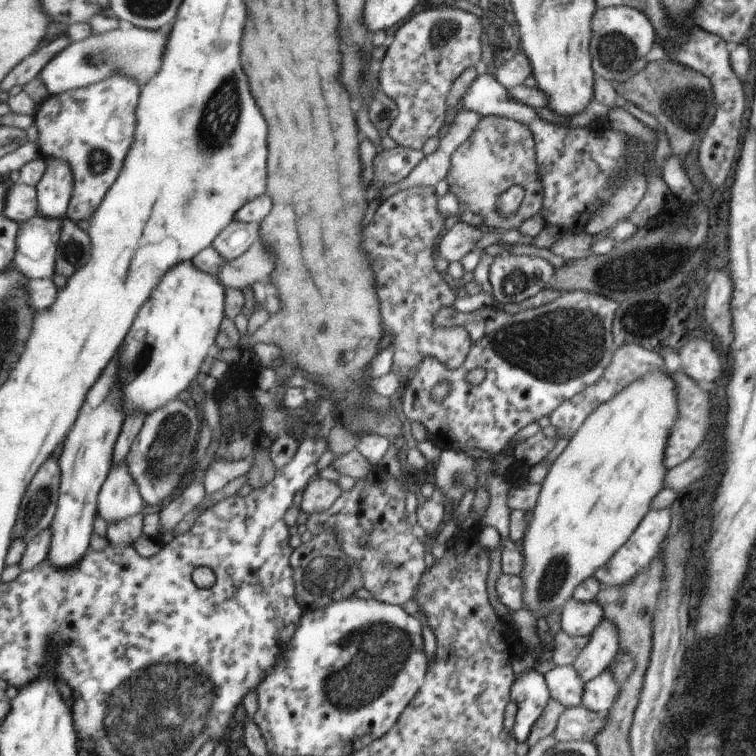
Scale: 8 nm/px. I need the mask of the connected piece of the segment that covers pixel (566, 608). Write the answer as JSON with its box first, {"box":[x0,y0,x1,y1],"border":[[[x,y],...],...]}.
{"box":[559,598,603,638],"border":[[[569,598],[563,604],[563,612],[559,614],[561,630],[573,638],[587,638],[601,620],[603,620],[603,612],[601,606],[595,604],[595,600],[587,604]]]}

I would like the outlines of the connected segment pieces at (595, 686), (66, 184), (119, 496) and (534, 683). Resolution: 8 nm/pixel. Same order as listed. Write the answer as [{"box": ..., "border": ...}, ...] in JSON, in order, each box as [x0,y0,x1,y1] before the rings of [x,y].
[{"box":[581,668,621,718],"border":[[[607,668],[597,678],[589,680],[583,686],[581,706],[597,714],[599,718],[605,718],[613,708],[613,704],[617,702],[619,694],[621,694],[621,684],[613,678],[613,670]]]},{"box":[39,160,75,218],"border":[[[45,160],[47,162],[47,172],[43,176],[43,180],[39,182],[39,206],[41,206],[41,214],[39,216],[47,216],[47,218],[65,218],[69,214],[71,208],[71,200],[75,194],[75,172],[73,166],[67,160]]]},{"box":[99,462,147,522],"border":[[[125,462],[115,464],[111,468],[109,480],[105,482],[103,490],[101,490],[101,498],[99,498],[99,514],[111,522],[119,522],[127,516],[135,516],[135,514],[145,514],[147,508],[147,500],[141,494],[141,486],[139,482],[133,478],[131,468]]]},{"box":[511,668,551,742],"border":[[[525,668],[521,674],[515,674],[511,698],[517,704],[513,736],[517,736],[517,742],[527,742],[531,726],[551,700],[543,674],[537,672],[535,668]]]}]

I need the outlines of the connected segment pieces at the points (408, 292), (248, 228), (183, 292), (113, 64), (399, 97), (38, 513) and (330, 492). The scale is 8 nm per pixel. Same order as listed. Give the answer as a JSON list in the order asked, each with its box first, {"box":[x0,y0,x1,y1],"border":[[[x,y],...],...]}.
[{"box":[365,186,471,382],"border":[[[415,186],[403,192],[397,192],[383,200],[375,210],[381,226],[375,226],[375,214],[365,228],[365,248],[373,256],[373,278],[377,280],[377,296],[381,296],[381,320],[385,320],[385,332],[389,332],[393,346],[391,372],[397,374],[399,382],[409,380],[411,374],[419,368],[421,360],[435,358],[445,364],[449,370],[457,370],[471,348],[471,338],[465,330],[459,328],[439,328],[435,316],[443,308],[451,308],[457,300],[455,290],[449,286],[453,280],[445,272],[437,272],[439,244],[445,236],[445,218],[437,212],[437,188],[435,186]]]},{"box":[215,222,259,262],"border":[[[229,222],[215,240],[215,248],[219,252],[221,258],[225,258],[227,262],[235,260],[237,256],[241,256],[253,242],[257,242],[259,234],[259,226],[257,224],[247,224],[247,222]]]},{"box":[121,262,225,416],"border":[[[195,262],[177,264],[157,286],[157,292],[153,292],[151,300],[147,300],[145,308],[141,308],[141,316],[137,316],[129,336],[123,344],[121,354],[121,378],[129,380],[129,386],[125,386],[125,412],[127,416],[133,416],[133,412],[147,412],[153,414],[159,408],[165,408],[169,402],[173,402],[183,390],[191,386],[195,376],[201,370],[201,364],[205,358],[213,352],[215,340],[217,340],[217,328],[223,320],[223,306],[225,300],[225,286],[221,280],[201,268],[197,268]]]},{"box":[39,24,169,96],"border":[[[121,24],[117,30],[111,30],[105,34],[95,34],[83,42],[71,44],[63,54],[59,54],[45,68],[45,72],[39,78],[45,80],[45,84],[53,96],[61,96],[65,92],[101,84],[117,74],[137,80],[139,86],[143,88],[159,72],[167,42],[169,42],[169,36],[165,32]]]},{"box":[379,6,481,150],"border":[[[437,6],[437,8],[425,8],[425,10],[415,12],[413,18],[409,22],[401,24],[401,28],[397,28],[391,36],[393,36],[393,40],[387,42],[389,48],[381,60],[379,90],[397,104],[399,116],[387,128],[387,136],[393,138],[397,142],[397,146],[421,150],[425,140],[429,140],[441,128],[441,122],[445,118],[443,100],[447,96],[449,86],[465,68],[473,68],[479,62],[481,24],[479,24],[477,16],[471,12],[463,12],[463,10],[451,8],[451,6]]]},{"box":[15,456,61,544],"border":[[[53,456],[29,486],[25,504],[21,504],[21,520],[15,528],[15,540],[25,540],[29,544],[33,538],[41,536],[43,530],[53,526],[61,502],[61,480],[59,458]]]},{"box":[301,478,343,514],"border":[[[323,478],[311,480],[303,492],[301,510],[305,514],[321,514],[321,512],[329,510],[341,494],[343,492],[339,490],[335,480],[323,480]]]}]

